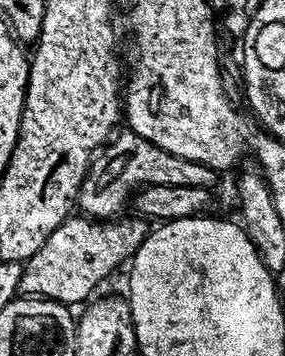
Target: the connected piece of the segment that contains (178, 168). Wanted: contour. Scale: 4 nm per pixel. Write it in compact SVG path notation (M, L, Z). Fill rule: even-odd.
M131 131L117 132L103 149L93 156L88 173L80 188L78 205L88 217L93 219L119 218L125 211L124 204L145 185L185 185L211 190L218 177L217 170L190 159L181 159L162 151L154 143L142 139Z

